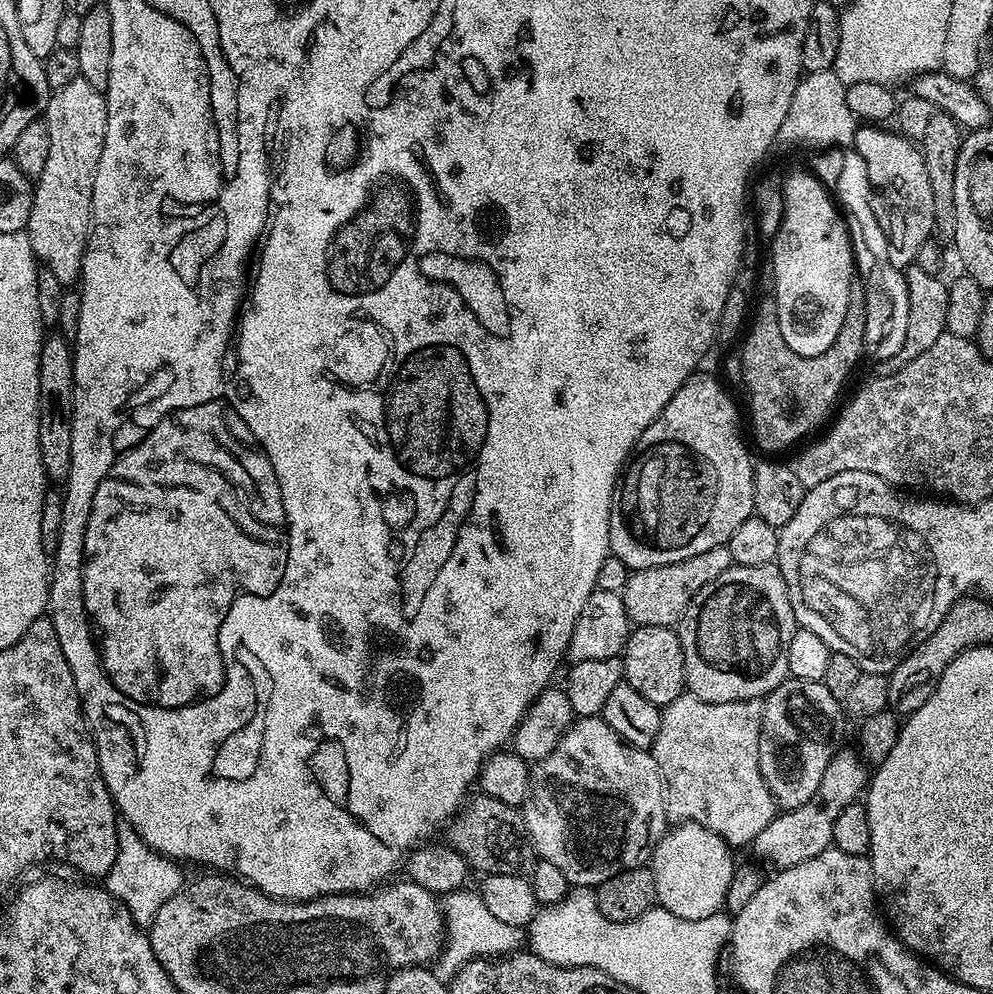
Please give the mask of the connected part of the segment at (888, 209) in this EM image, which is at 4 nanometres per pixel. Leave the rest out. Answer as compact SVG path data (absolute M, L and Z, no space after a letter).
M884 126L857 127L854 151L862 154L862 162L866 162L874 218L878 218L878 226L882 226L888 243L887 263L903 270L915 264L922 244L933 239L936 227L934 194L926 175L923 152L913 141L911 144L906 137L886 129Z

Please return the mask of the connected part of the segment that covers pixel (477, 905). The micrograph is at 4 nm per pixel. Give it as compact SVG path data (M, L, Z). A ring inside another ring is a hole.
M457 890L447 893L442 900L446 936L450 941L450 947L443 953L442 961L444 960L444 968L448 974L455 973L470 960L509 955L517 951L526 940L525 929L518 926L506 926L506 922L501 922L496 915L490 914L490 909L480 897L479 891L468 891Z

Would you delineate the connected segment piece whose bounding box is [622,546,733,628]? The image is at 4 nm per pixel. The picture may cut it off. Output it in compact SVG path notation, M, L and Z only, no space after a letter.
M725 546L706 550L706 554L694 554L694 558L686 558L677 564L654 566L633 571L628 577L622 593L624 605L628 611L628 619L633 625L639 626L666 626L667 628L679 625L686 606L690 606L690 598L702 590L718 574L732 567L733 560L730 550Z

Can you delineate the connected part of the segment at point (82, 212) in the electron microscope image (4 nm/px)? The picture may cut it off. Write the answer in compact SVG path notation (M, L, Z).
M80 76L49 95L48 107L42 117L50 130L50 154L34 184L26 231L37 261L50 269L65 286L77 283L84 247L88 245L94 174L98 170L98 158L102 158L107 117L105 93L94 90L94 86Z

